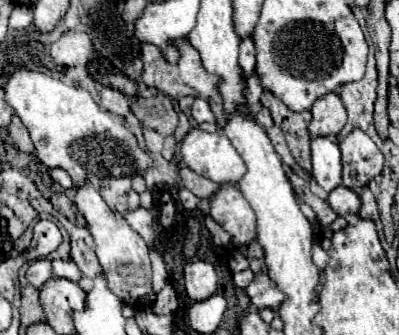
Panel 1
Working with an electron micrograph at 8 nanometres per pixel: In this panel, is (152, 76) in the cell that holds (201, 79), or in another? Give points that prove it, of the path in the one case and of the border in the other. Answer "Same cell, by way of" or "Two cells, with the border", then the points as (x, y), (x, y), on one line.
Same cell, by way of (177, 78)

